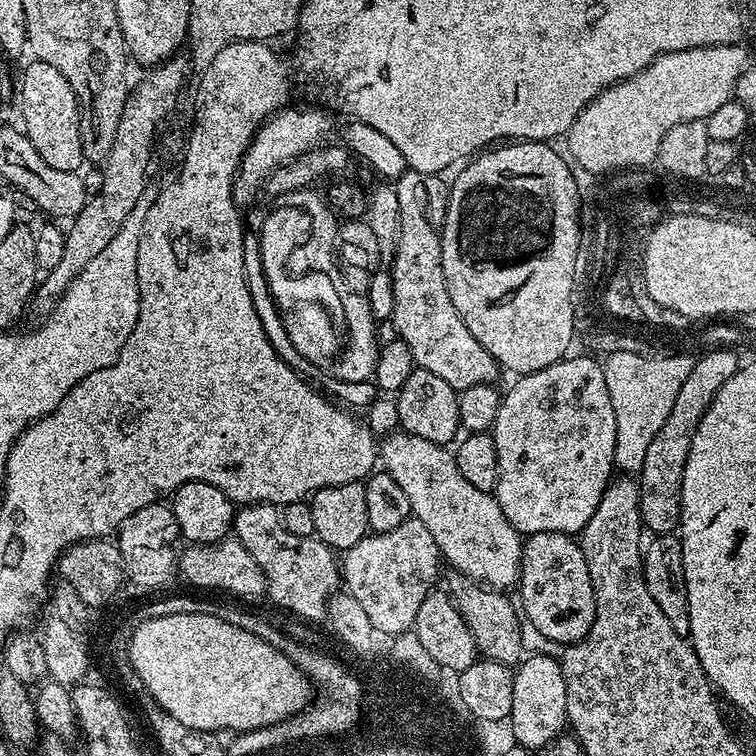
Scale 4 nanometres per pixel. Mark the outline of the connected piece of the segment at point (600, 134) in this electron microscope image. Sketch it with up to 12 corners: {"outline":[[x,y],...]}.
{"outline":[[739,43],[657,56],[566,133],[588,172],[643,169],[750,66]]}

